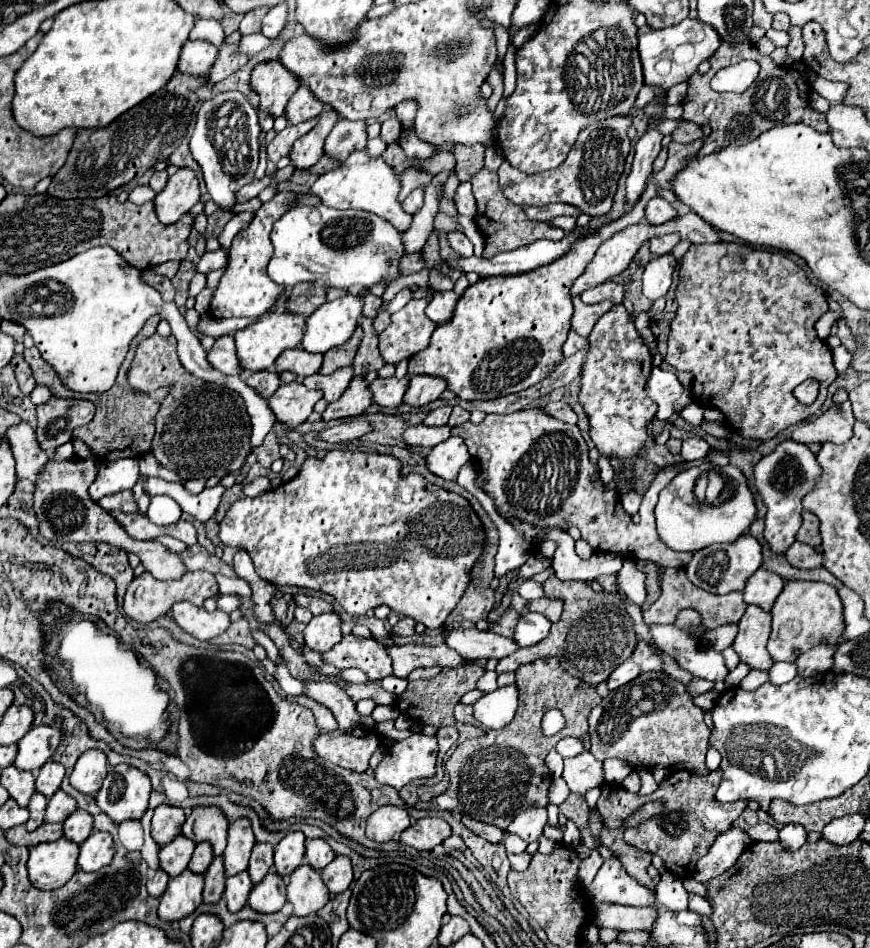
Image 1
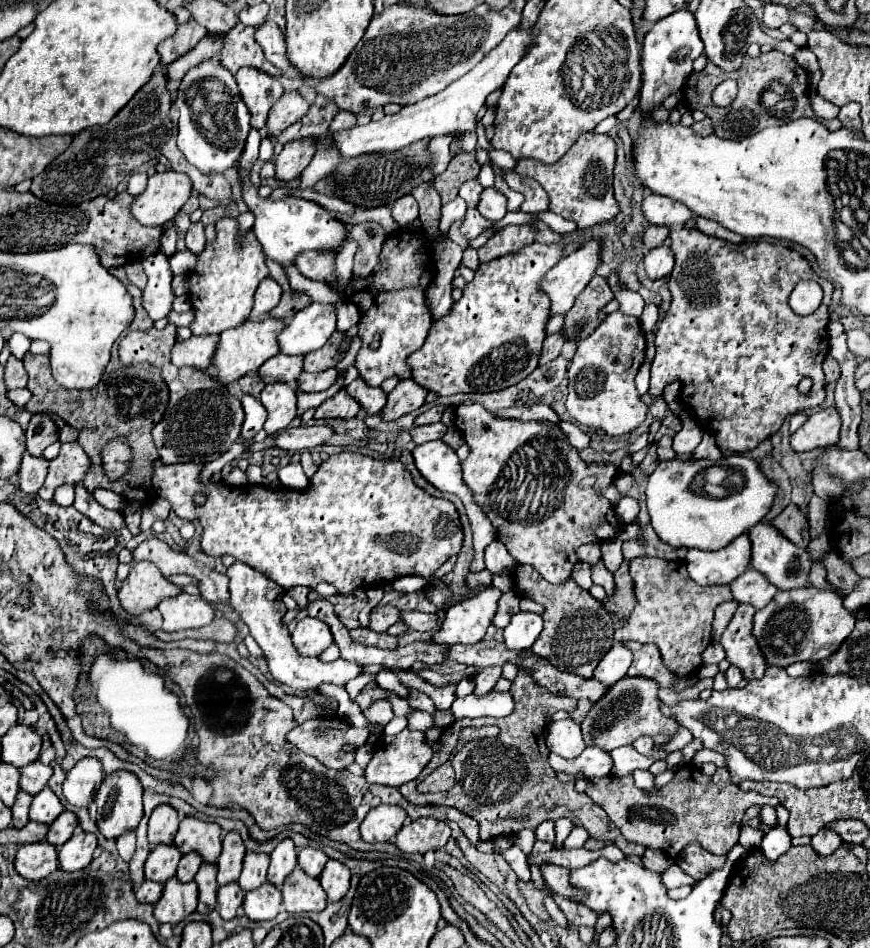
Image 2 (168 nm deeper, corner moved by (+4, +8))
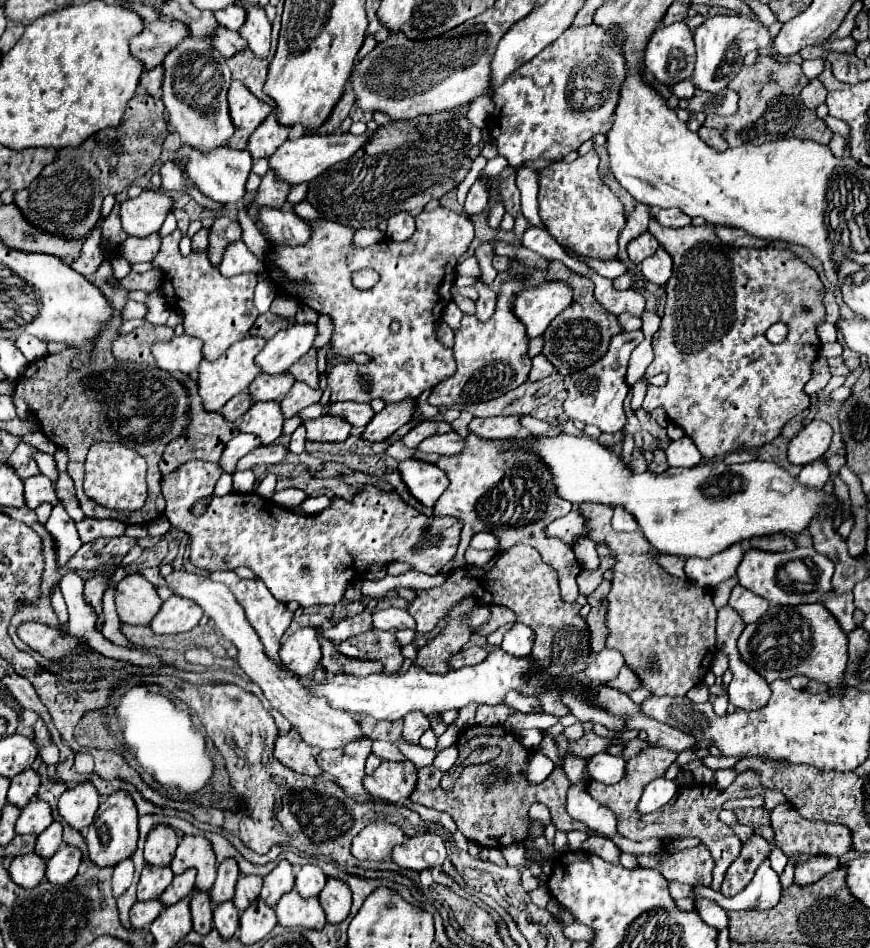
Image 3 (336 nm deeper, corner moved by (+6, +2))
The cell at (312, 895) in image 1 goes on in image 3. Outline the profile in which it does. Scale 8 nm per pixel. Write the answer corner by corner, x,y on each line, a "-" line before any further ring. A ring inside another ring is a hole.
285,893
277,903
277,923
283,927
305,927
305,929
323,929
327,923
325,913
317,897
303,901
297,893

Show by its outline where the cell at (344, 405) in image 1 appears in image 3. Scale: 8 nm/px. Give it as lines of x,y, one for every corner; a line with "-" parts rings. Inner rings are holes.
323,415
311,421
305,421
307,429
307,441
321,441
321,443
337,443
345,441
349,437
351,425
347,421
341,421
339,417

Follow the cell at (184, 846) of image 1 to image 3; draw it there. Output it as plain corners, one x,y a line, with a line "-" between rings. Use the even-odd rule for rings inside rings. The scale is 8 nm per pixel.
145,865
143,873
141,873
141,883
137,887
137,899
139,901
159,899
159,895
167,889
171,879
173,879
173,873
169,867

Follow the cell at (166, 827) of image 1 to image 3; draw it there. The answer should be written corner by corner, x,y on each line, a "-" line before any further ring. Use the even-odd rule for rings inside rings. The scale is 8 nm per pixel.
157,825
155,829
151,829
147,841
145,841
145,859
149,859
147,863
151,865
169,865
175,857
175,849
177,849
177,833
167,827
167,825

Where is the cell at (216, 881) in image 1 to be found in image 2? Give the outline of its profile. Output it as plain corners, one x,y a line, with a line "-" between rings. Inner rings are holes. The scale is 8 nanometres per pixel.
203,863
195,875
195,881
199,885
199,913
209,913
217,905
217,865
215,863

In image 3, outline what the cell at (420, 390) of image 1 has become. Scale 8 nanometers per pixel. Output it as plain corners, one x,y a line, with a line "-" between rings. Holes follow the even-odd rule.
403,401
403,405
385,405
381,413
377,413
369,425
363,429
361,439
375,443
375,441
385,441
389,439
397,429
401,429
405,423
411,421
415,409
415,401

